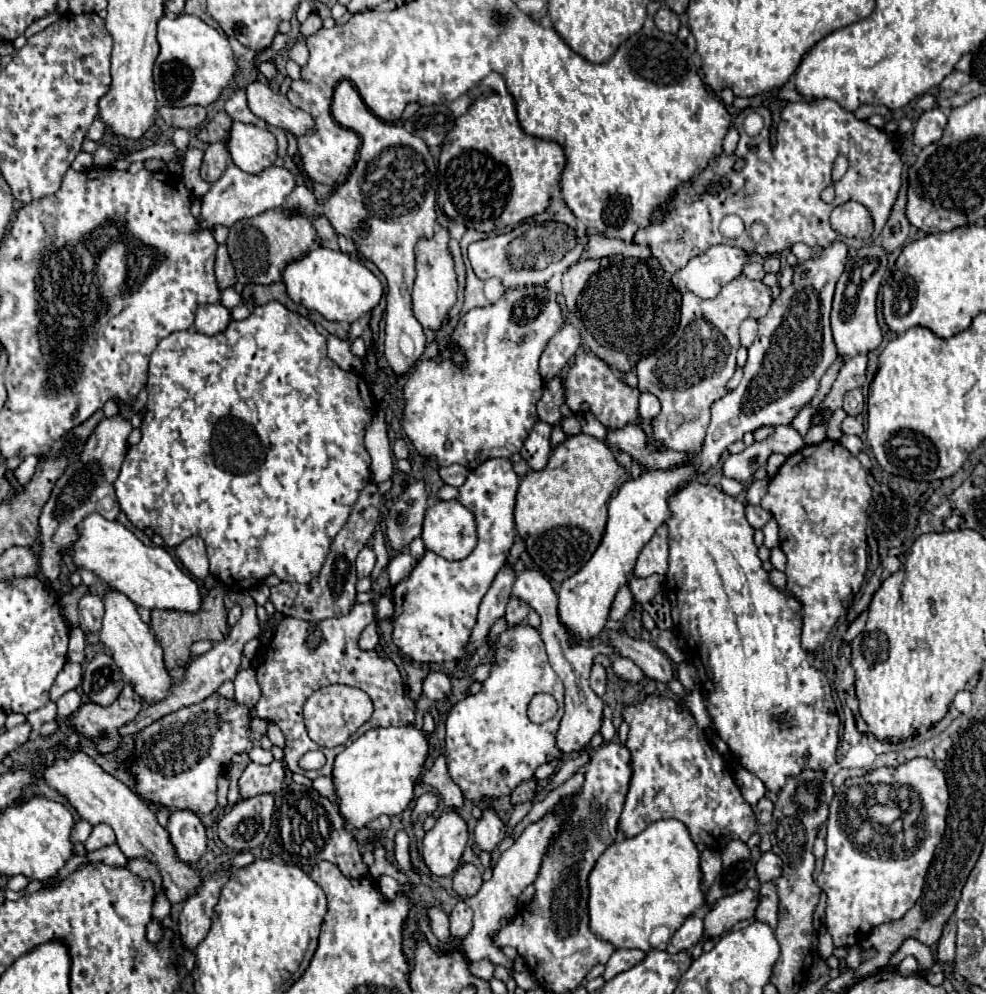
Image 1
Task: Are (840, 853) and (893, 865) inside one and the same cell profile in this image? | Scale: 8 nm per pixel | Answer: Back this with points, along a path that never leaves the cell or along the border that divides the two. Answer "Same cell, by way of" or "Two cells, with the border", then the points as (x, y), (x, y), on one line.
Same cell, by way of (854, 858)

